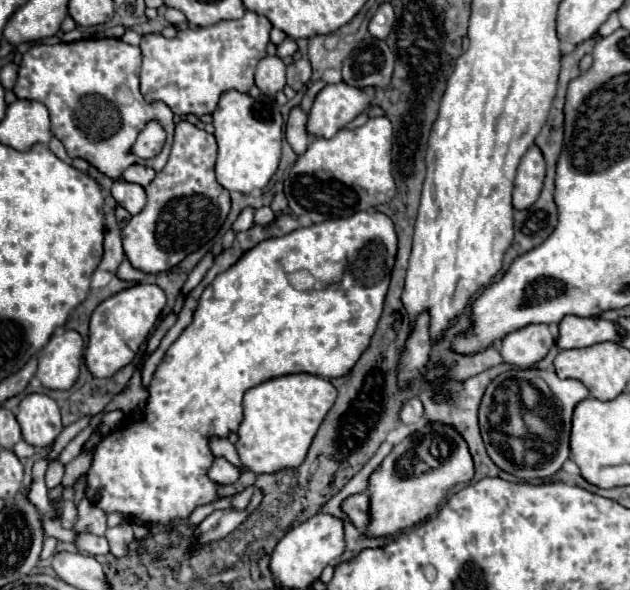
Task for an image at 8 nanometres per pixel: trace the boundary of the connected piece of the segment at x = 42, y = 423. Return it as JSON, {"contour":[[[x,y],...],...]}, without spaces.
{"contour":[[[26,395],[20,401],[16,419],[22,429],[22,439],[32,447],[50,447],[62,431],[60,409],[48,395]]]}

